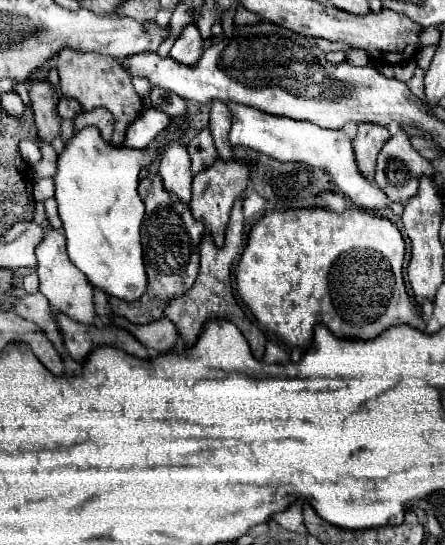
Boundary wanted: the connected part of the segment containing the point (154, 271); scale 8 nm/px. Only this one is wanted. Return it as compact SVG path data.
M150 174L146 180L140 182L138 194L146 204L146 216L142 224L142 246L144 246L144 264L148 274L148 288L146 294L138 302L122 302L110 298L112 310L118 316L128 318L136 326L150 324L164 316L166 304L190 290L198 276L198 258L200 258L200 240L206 232L202 222L194 222L190 208L180 202L178 196L166 192L160 182L158 174Z

